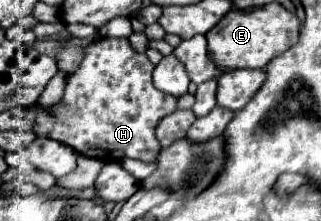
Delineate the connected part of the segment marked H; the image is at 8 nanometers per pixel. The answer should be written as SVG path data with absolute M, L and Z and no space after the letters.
M102 38L88 46L80 68L66 76L62 102L52 108L36 108L38 126L34 132L104 162L120 162L122 158L156 160L160 144L154 128L166 114L176 110L176 98L154 88L152 70L154 64L146 54L136 54L128 38Z

